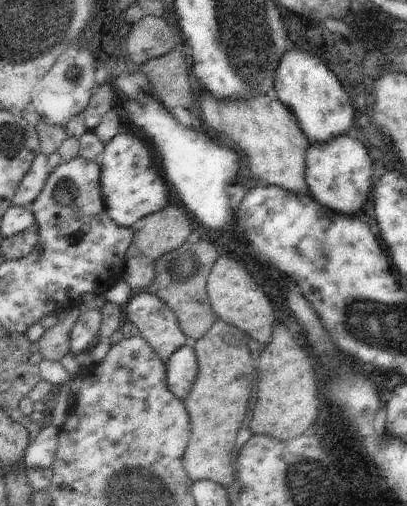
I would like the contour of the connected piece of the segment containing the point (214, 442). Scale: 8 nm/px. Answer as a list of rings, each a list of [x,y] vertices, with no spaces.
[[[219,320],[207,335],[192,342],[198,374],[187,399],[184,399],[191,433],[182,461],[185,473],[193,481],[211,480],[226,488],[235,481],[231,453],[257,382],[255,361],[248,343],[249,336],[243,330]]]

